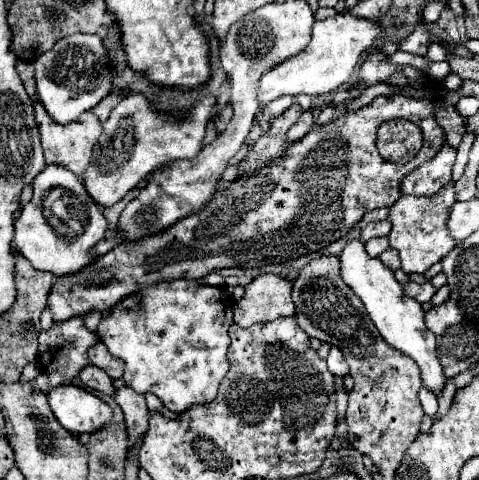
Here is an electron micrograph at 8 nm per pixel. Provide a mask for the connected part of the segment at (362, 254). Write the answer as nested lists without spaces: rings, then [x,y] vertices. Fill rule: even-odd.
[[[348,240],[346,246],[342,248],[338,260],[340,260],[340,276],[342,276],[342,280],[364,302],[366,312],[372,318],[372,322],[376,324],[376,328],[382,334],[382,338],[392,348],[396,348],[396,350],[404,352],[406,356],[414,358],[416,364],[420,366],[420,374],[422,374],[424,386],[430,392],[438,394],[444,388],[446,378],[444,378],[442,366],[438,362],[436,338],[424,324],[424,310],[422,310],[422,306],[414,298],[410,298],[410,296],[406,296],[402,292],[402,284],[394,278],[394,272],[390,268],[386,268],[380,262],[380,258],[372,258],[366,252],[362,240]]]

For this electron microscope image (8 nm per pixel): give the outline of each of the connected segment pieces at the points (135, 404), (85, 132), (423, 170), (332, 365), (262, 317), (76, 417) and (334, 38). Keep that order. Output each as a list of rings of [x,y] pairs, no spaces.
[[[128,386],[116,388],[114,400],[118,402],[118,406],[124,412],[124,422],[126,422],[128,434],[130,434],[130,444],[128,446],[132,446],[134,440],[138,436],[146,434],[146,430],[148,430],[148,406],[146,406],[146,400],[144,400],[142,394],[134,392]]]
[[[36,102],[36,124],[38,124],[38,130],[40,130],[46,162],[60,162],[66,168],[70,168],[76,176],[82,176],[86,172],[90,160],[92,160],[92,148],[100,138],[102,122],[92,112],[84,112],[84,116],[80,116],[80,120],[74,120],[68,126],[52,124],[52,120],[48,120],[48,114],[44,114],[40,104]]]
[[[448,142],[442,144],[438,154],[412,170],[408,176],[400,182],[400,194],[406,196],[432,196],[436,194],[444,184],[452,180],[452,164],[456,160],[456,148],[452,148]]]
[[[332,346],[332,348],[330,348],[330,354],[328,354],[328,358],[326,358],[326,362],[328,362],[328,370],[330,370],[332,374],[336,374],[336,376],[348,374],[348,364],[346,364],[346,360],[344,360],[340,348]]]
[[[260,274],[246,288],[244,296],[234,302],[234,320],[246,328],[256,322],[270,322],[282,316],[294,316],[290,298],[292,284],[278,274]]]
[[[64,384],[48,392],[58,422],[72,434],[94,434],[112,420],[112,408],[86,388]]]
[[[340,12],[326,20],[316,20],[312,28],[312,40],[310,44],[296,56],[280,62],[272,70],[264,72],[258,84],[258,104],[264,106],[280,96],[318,96],[318,94],[330,94],[342,84],[348,82],[350,74],[354,72],[354,66],[358,64],[362,52],[368,48],[382,50],[384,54],[392,54],[398,50],[398,44],[382,42],[382,32],[376,22],[352,16],[348,12]]]

